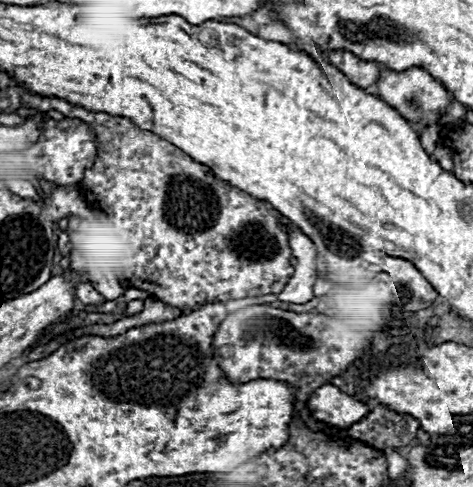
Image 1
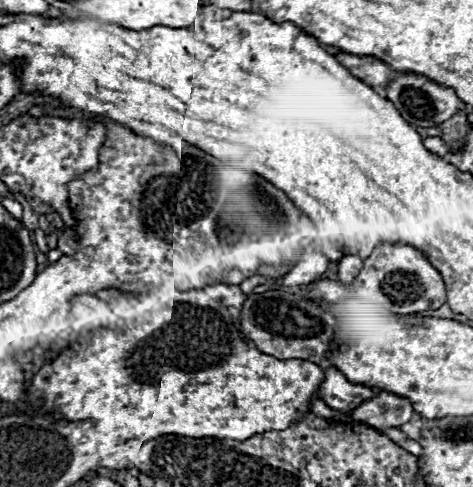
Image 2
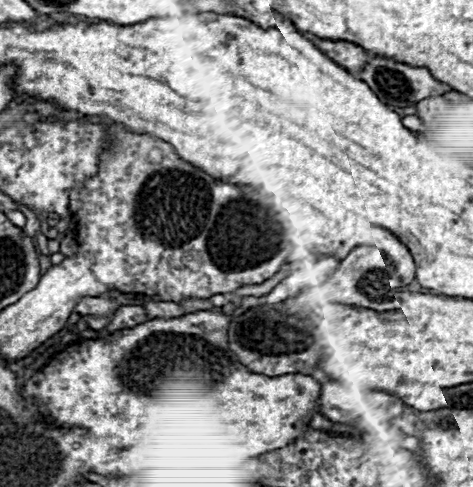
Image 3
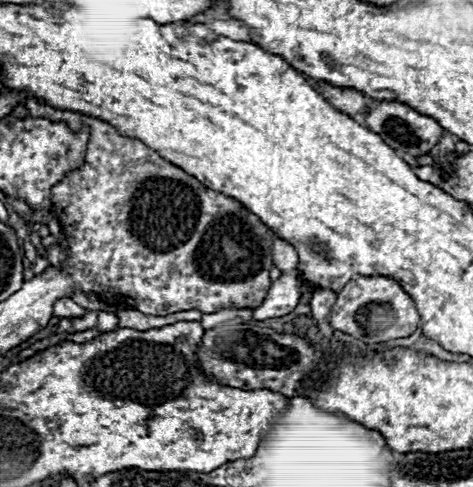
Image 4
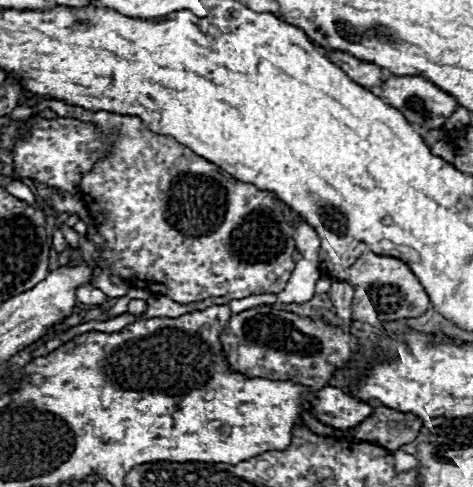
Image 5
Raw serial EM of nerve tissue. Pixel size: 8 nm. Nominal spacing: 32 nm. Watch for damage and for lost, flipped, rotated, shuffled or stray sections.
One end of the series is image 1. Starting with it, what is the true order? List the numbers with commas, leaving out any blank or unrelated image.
1, 5, 4, 2, 3

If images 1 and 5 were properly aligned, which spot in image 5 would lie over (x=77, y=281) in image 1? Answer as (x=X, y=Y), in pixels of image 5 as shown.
(x=74, y=279)

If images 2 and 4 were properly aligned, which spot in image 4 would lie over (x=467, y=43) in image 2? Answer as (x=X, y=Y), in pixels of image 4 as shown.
(x=444, y=74)

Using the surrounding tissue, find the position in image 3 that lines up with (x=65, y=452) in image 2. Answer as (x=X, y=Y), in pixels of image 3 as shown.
(x=59, y=457)

